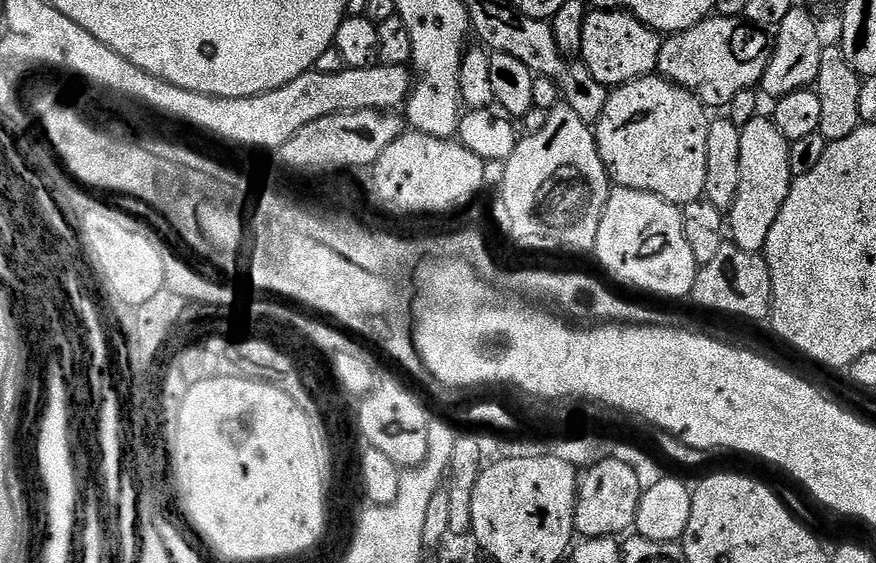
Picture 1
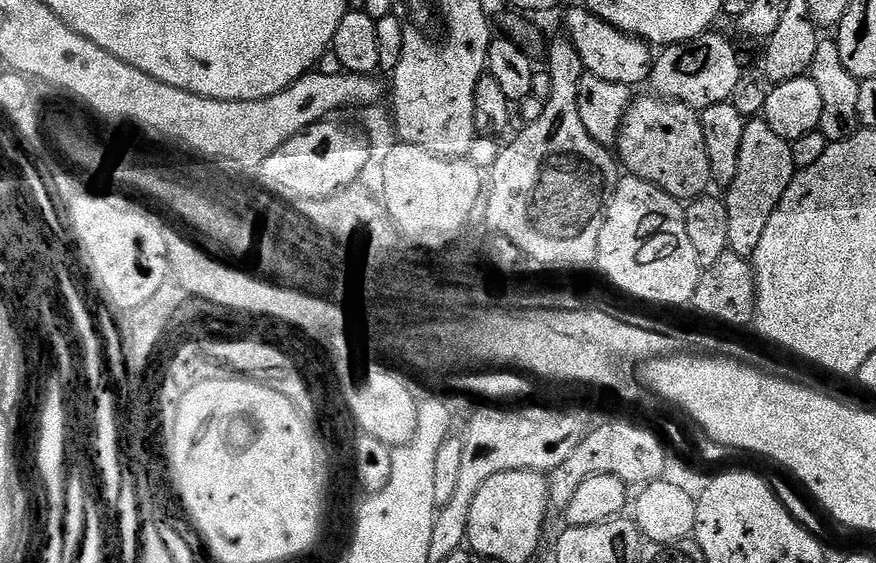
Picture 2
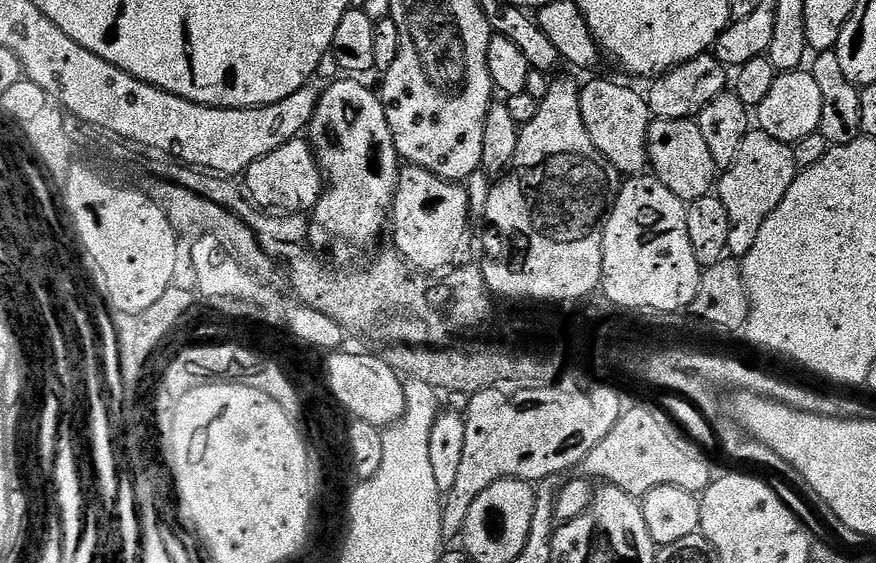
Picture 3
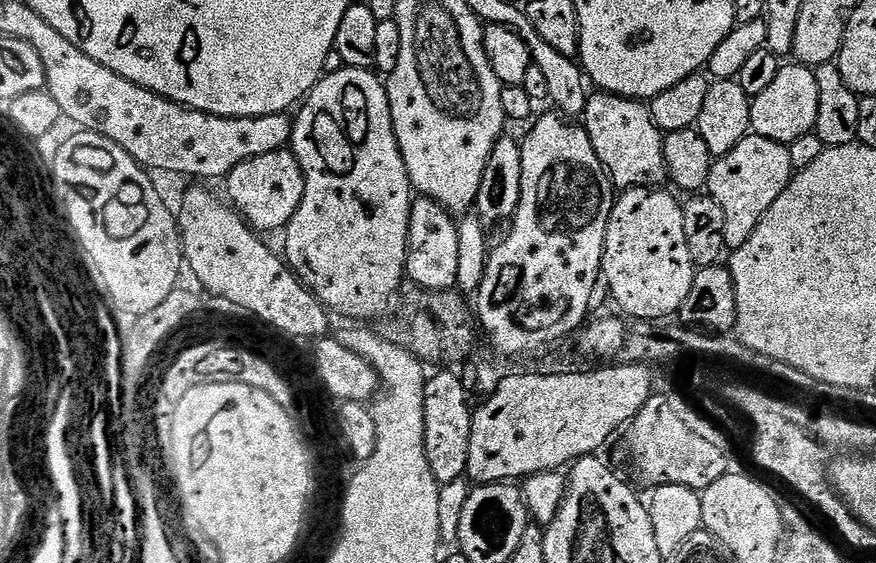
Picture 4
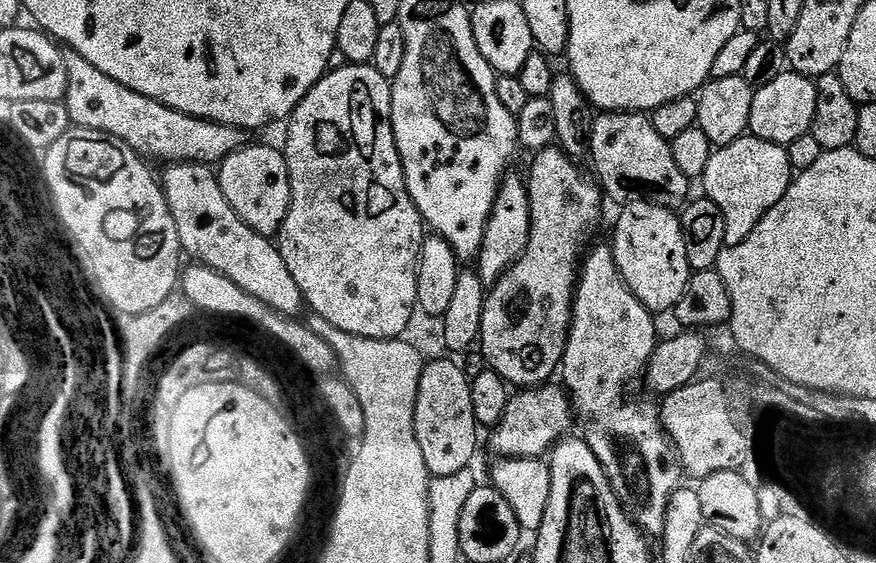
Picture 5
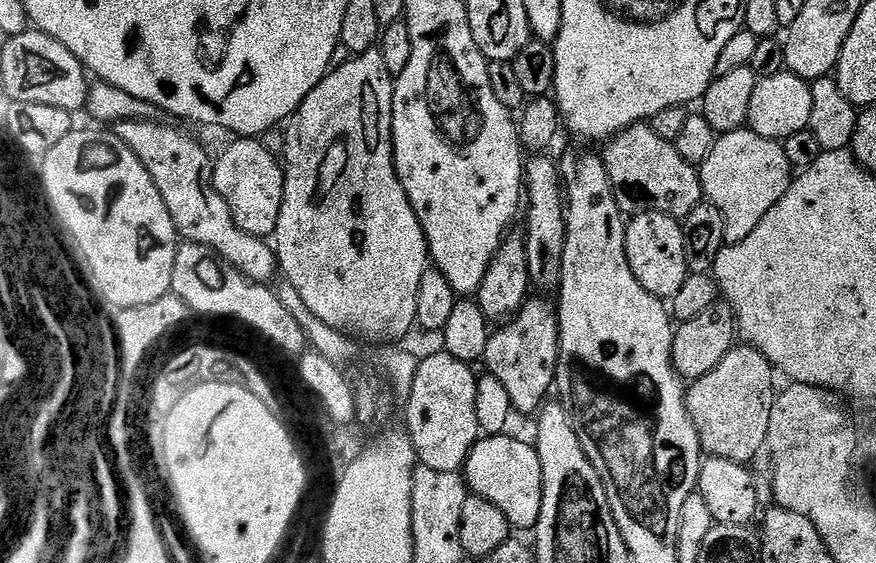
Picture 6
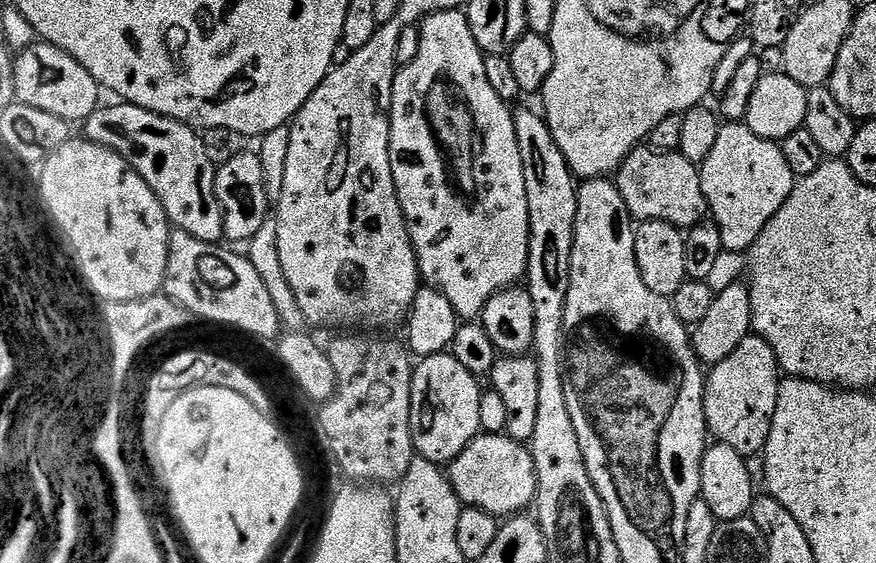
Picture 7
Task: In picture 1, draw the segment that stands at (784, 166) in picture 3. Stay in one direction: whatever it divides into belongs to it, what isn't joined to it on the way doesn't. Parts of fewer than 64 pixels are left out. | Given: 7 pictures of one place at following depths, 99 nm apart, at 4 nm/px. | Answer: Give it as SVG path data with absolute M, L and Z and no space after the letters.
M757 114L740 129L742 138L742 159L740 160L740 180L738 198L734 206L726 213L726 228L730 233L731 243L737 244L747 252L763 253L766 238L774 226L774 218L786 202L786 194L792 189L793 174L790 170L790 141L778 130L771 118Z

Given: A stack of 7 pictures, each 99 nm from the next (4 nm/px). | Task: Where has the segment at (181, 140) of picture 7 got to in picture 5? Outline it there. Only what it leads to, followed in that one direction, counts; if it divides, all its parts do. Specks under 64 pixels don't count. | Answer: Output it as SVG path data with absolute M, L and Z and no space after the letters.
M173 164L165 169L162 187L174 226L178 226L181 249L187 255L189 252L197 265L213 268L230 278L234 286L246 290L246 294L260 300L273 312L285 318L295 317L295 312L303 309L305 303L298 282L294 282L294 274L286 267L279 247L234 214L234 206L230 206L226 194L222 194L219 175L206 164Z

